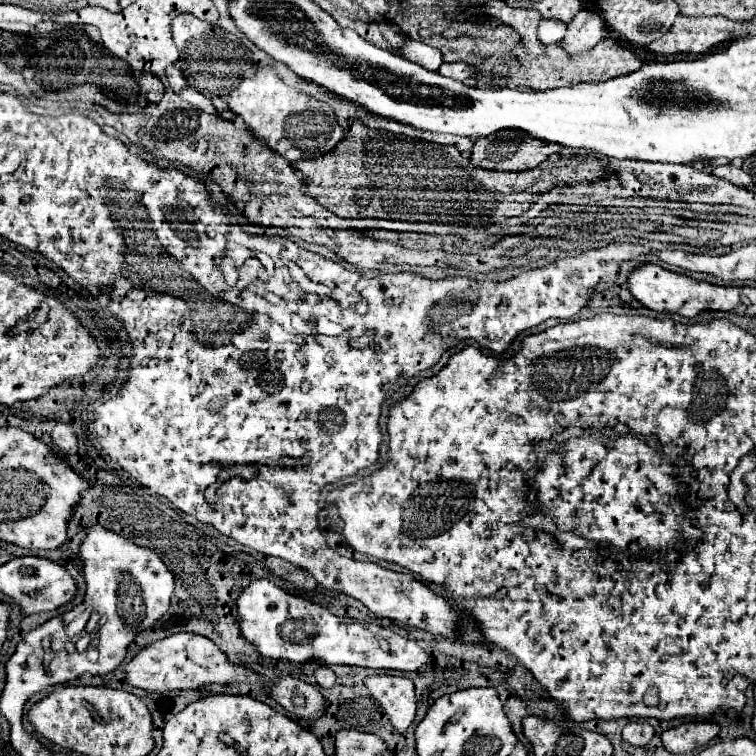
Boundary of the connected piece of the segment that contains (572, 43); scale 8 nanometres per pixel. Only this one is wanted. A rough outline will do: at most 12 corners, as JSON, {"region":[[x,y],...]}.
{"region":[[581,10],[567,24],[561,48],[579,56],[605,38],[601,14]]}

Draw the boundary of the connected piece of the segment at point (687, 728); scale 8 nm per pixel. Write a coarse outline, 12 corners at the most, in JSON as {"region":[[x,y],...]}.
{"region":[[707,720],[685,722],[663,732],[665,750],[691,752],[709,744],[721,728]]}

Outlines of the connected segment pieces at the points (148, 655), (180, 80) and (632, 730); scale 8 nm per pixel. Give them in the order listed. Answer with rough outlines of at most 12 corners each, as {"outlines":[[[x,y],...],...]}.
{"outlines":[[[205,636],[143,648],[127,680],[149,692],[259,682]],[[175,66],[165,68],[165,76],[175,92],[187,86]],[[629,722],[623,738],[633,746],[645,746],[655,730],[647,722]]]}

